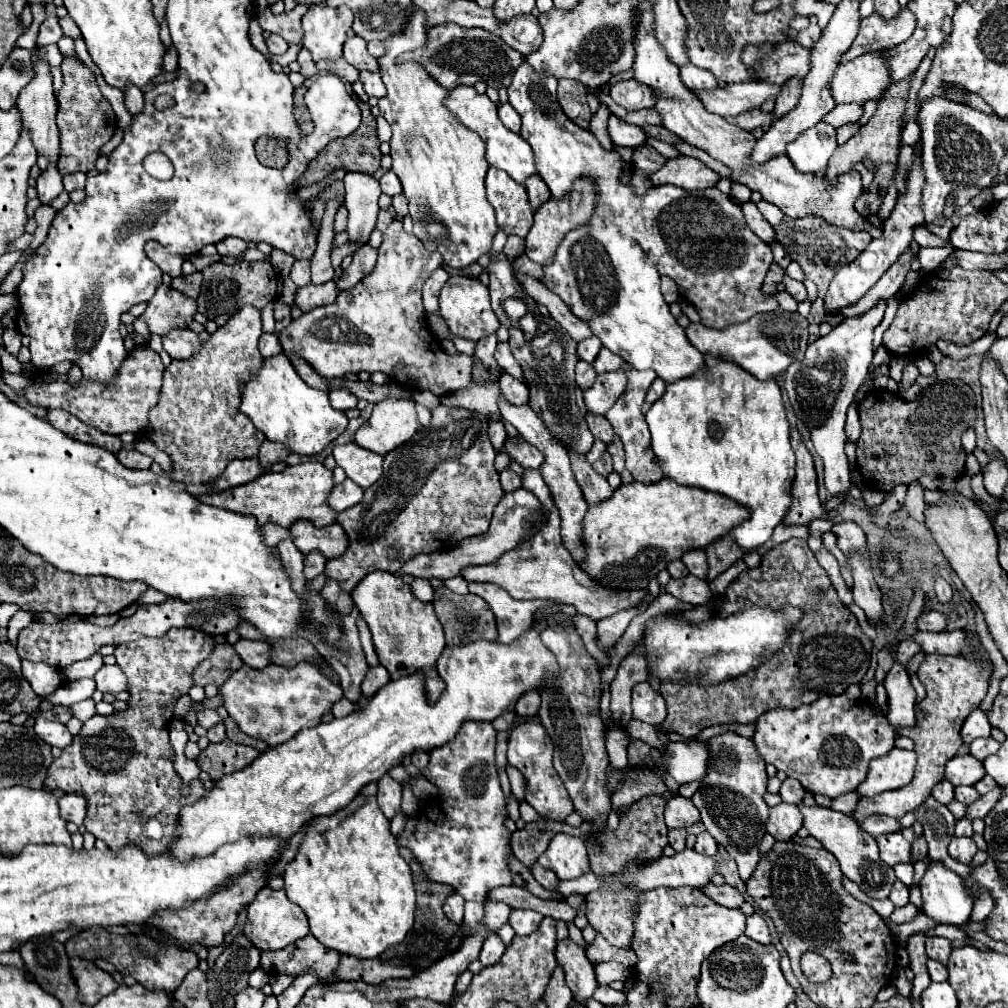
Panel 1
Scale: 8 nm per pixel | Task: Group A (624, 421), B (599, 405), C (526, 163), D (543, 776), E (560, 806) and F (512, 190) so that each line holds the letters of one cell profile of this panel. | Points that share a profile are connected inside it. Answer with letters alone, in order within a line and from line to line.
A
B
C
D E
F

